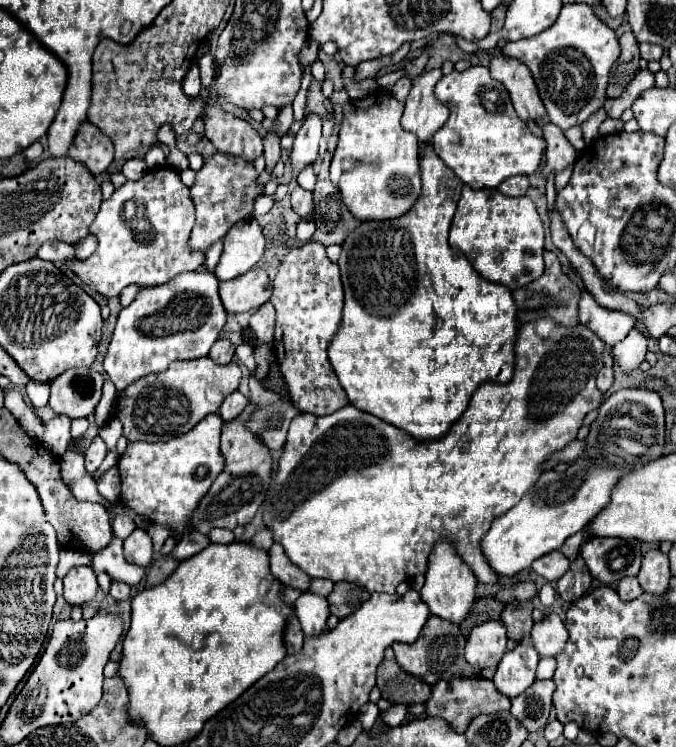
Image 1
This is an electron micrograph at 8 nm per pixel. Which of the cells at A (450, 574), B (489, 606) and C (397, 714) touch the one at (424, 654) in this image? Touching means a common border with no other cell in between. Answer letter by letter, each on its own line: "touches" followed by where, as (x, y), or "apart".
A: touches (445, 619)
B: touches (461, 631)
C: apart

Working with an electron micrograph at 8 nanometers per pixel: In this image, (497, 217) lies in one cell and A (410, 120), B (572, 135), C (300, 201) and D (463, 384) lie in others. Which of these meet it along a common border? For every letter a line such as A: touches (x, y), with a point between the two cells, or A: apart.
A: apart
B: apart
C: apart
D: touches (465, 255)

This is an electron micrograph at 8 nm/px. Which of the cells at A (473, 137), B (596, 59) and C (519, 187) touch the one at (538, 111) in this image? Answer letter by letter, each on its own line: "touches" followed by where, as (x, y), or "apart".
A: touches (508, 93)
B: touches (531, 76)
C: apart

